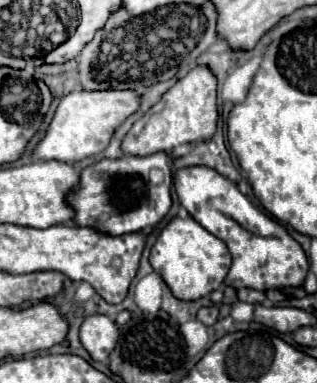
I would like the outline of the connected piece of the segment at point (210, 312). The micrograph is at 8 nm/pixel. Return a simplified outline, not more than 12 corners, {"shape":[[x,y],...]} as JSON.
{"shape":[[217,306],[201,308],[197,312],[205,326],[213,326],[219,318]]}

